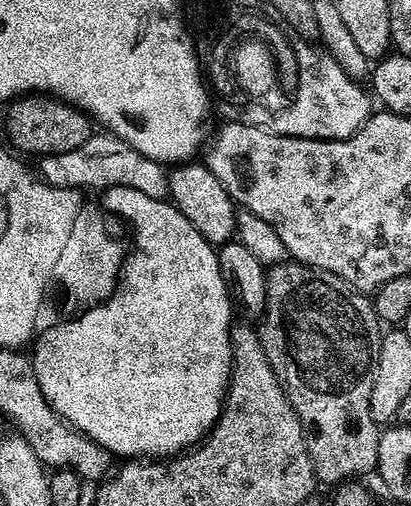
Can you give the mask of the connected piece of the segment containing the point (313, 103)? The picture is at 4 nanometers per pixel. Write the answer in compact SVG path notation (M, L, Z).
M307 44L301 52L293 52L292 58L302 65L302 78L310 82L302 91L295 93L293 97L298 101L298 130L290 130L289 138L320 138L333 140L336 138L351 138L362 129L366 119L372 113L372 98L365 89L361 90L359 83L350 78L340 68L340 64L327 54L325 49L317 45Z

